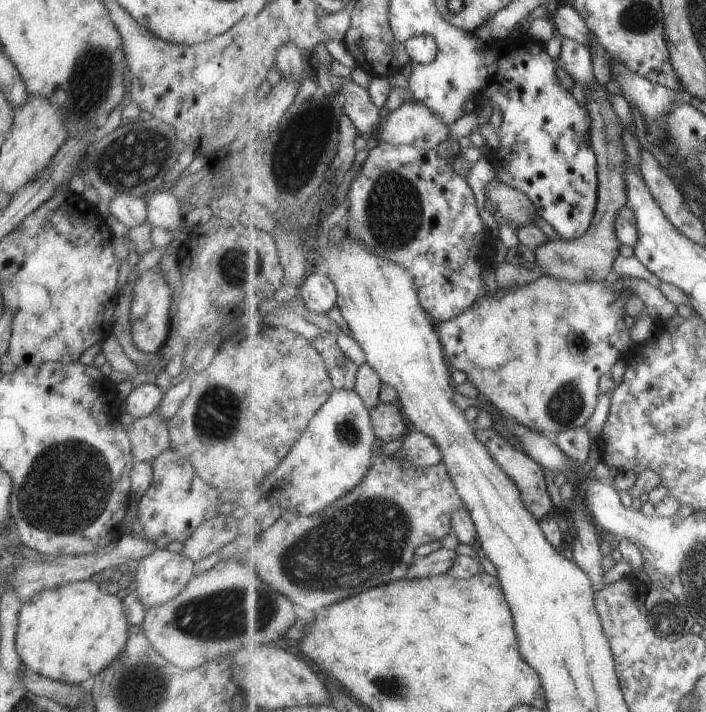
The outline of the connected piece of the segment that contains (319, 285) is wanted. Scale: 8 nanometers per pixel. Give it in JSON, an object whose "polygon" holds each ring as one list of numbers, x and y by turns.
{"polygon":[[313,272,298,292,302,295,302,301,309,312,323,314,337,304,339,294,335,286,335,282,327,273]]}

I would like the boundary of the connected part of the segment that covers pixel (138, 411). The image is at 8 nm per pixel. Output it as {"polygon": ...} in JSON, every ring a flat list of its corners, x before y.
{"polygon":[[139,384,124,399,122,411,131,415,132,419,144,418,159,407,164,392,165,390,155,384]]}

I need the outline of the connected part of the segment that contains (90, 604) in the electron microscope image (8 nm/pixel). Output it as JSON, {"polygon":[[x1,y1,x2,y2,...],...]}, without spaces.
{"polygon":[[95,578,47,588,22,602,18,611,15,651,24,667,45,678,80,685,99,674,99,670,103,670,123,650,129,630,123,602,115,596,114,589,101,592,97,582,98,579]]}

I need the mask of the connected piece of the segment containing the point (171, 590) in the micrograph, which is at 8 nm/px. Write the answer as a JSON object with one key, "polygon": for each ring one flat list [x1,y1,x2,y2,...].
{"polygon":[[157,549,137,562,131,579,136,582,134,591,144,610,161,606,175,598,194,576,193,560,185,554]]}

